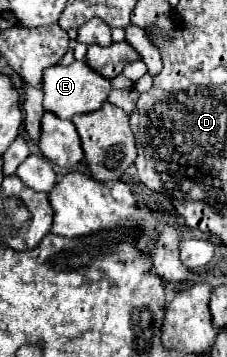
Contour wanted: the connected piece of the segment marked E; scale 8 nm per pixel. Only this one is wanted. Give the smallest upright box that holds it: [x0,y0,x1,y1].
[43,60,113,120]

